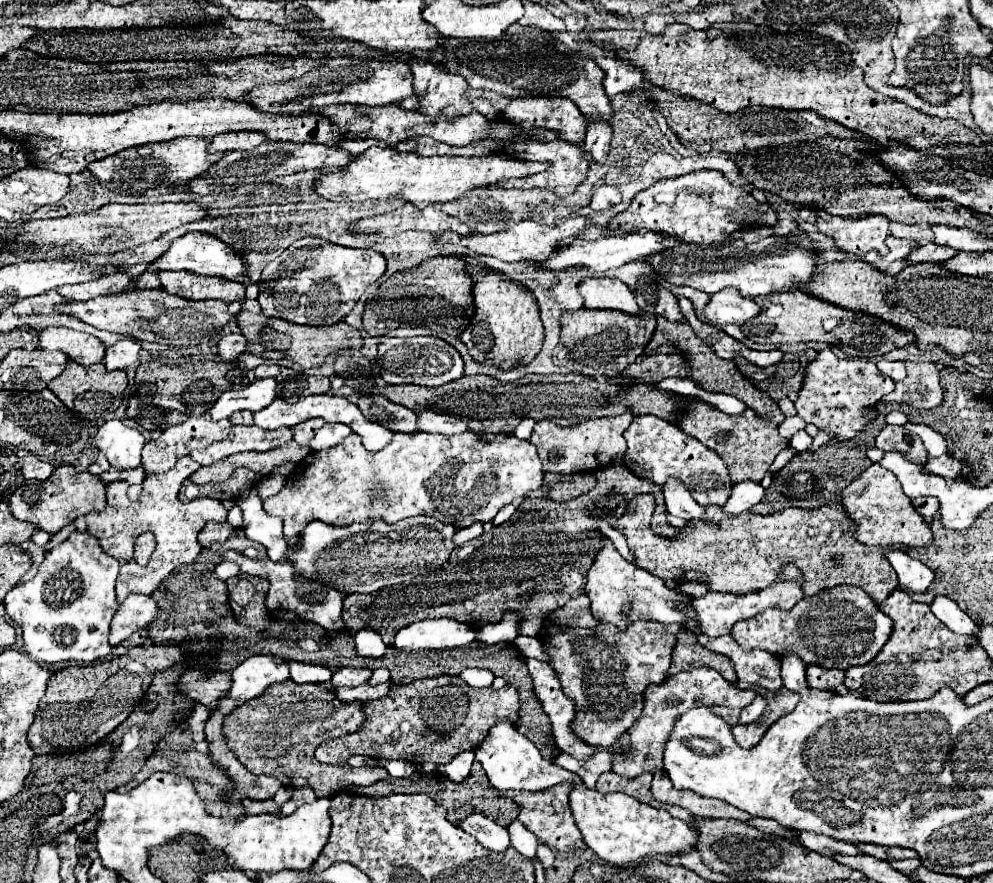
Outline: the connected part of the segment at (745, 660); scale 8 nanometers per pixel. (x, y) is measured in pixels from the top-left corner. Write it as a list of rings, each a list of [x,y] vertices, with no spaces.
[[[697,634],[697,640],[707,650],[725,654],[735,664],[737,672],[736,687],[742,690],[751,689],[753,685],[777,692],[783,686],[779,676],[779,660],[763,650],[745,650],[741,648],[729,634],[719,638],[709,638],[705,634]]]

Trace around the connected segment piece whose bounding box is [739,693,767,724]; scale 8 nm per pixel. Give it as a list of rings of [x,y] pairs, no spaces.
[[[757,693],[757,696],[749,706],[743,708],[741,712],[741,718],[739,718],[739,724],[751,724],[751,722],[757,722],[757,718],[763,714],[767,706],[767,700],[763,694]]]

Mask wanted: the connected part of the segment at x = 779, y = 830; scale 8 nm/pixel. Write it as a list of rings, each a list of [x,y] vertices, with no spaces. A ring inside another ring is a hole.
[[[751,818],[751,820],[749,820],[749,824],[751,824],[751,826],[755,826],[755,828],[759,828],[761,832],[777,834],[777,836],[789,838],[791,842],[795,842],[795,844],[797,844],[797,840],[793,838],[793,832],[791,832],[791,830],[785,830],[785,828],[783,828],[779,822],[775,822],[775,820],[765,820],[765,818]]]

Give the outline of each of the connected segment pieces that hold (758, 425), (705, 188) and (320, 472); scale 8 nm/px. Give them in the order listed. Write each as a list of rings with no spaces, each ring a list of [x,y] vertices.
[[[693,402],[685,416],[681,416],[679,428],[721,456],[733,484],[743,480],[761,482],[775,456],[789,446],[789,440],[779,436],[777,426],[773,422],[761,422],[751,408],[747,408],[741,416],[727,416],[705,402]]]
[[[701,170],[655,182],[651,188],[639,192],[629,208],[611,218],[607,226],[609,230],[627,234],[635,230],[661,232],[689,244],[721,244],[729,240],[731,232],[743,226],[773,226],[775,222],[777,212],[769,204],[761,204],[743,188],[731,186],[721,172]]]
[[[463,432],[457,436],[441,436],[441,434],[395,434],[393,440],[379,452],[369,452],[361,446],[357,434],[349,434],[341,444],[311,452],[297,468],[287,476],[287,484],[283,490],[265,500],[263,510],[271,516],[281,516],[285,522],[285,540],[289,548],[299,544],[299,536],[303,528],[311,520],[321,520],[331,526],[347,526],[353,522],[371,524],[375,520],[385,520],[387,524],[395,524],[409,516],[433,516],[443,524],[453,524],[455,528],[467,528],[475,522],[491,522],[495,514],[511,504],[519,496],[527,496],[533,490],[539,490],[543,484],[541,460],[537,456],[537,448],[519,440],[511,434],[475,434]]]

